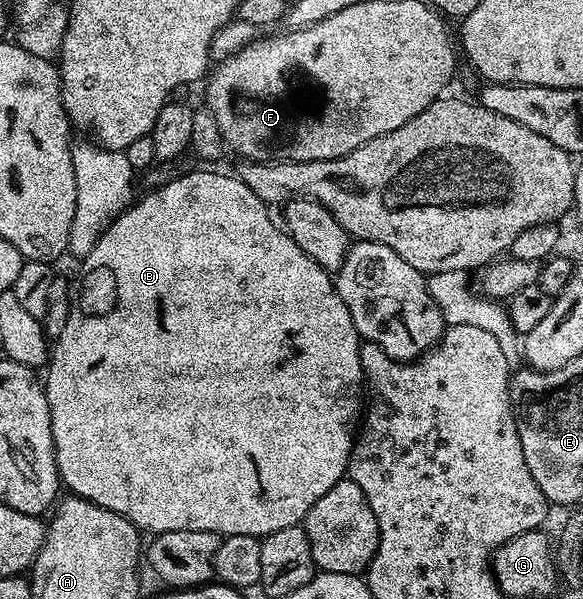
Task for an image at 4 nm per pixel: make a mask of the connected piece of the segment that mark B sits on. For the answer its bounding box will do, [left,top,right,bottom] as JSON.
[45,172,365,538]

